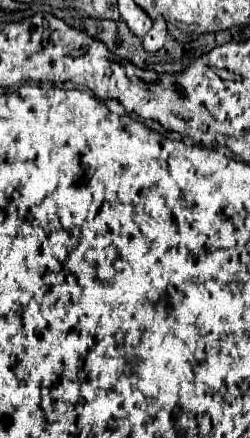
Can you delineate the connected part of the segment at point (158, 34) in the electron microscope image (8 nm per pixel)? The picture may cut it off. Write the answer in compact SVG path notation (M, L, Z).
M164 17L154 19L152 29L150 29L150 31L146 33L146 37L142 39L144 49L146 49L146 51L158 51L158 49L164 45L166 37L168 37L168 29L166 29L166 21L164 21Z

